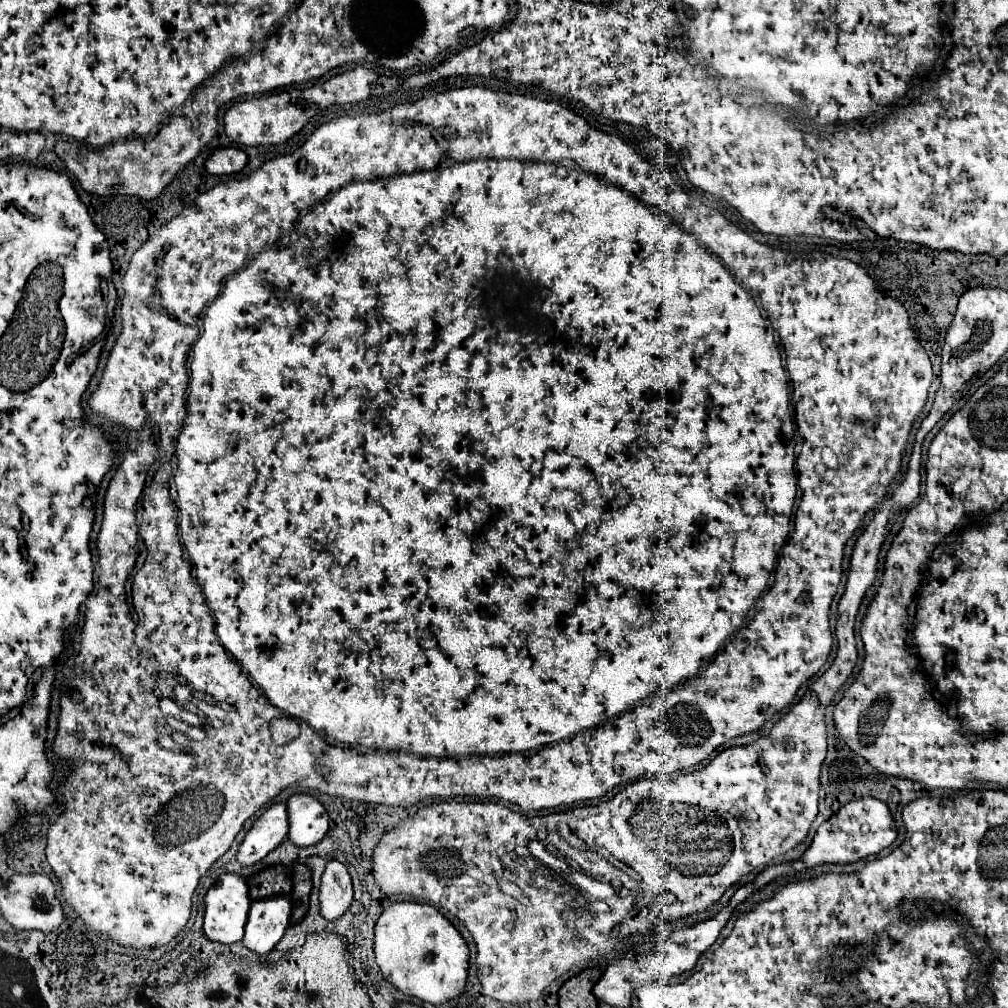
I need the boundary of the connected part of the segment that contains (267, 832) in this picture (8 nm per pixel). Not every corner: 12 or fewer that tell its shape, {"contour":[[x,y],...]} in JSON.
{"contour":[[272,804],[236,854],[256,864],[288,836],[288,808]]}

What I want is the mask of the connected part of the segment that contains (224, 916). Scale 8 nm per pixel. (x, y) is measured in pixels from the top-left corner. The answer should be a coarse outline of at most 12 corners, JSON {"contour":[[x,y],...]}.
{"contour":[[222,874],[206,892],[204,932],[242,940],[250,894],[240,874]]}

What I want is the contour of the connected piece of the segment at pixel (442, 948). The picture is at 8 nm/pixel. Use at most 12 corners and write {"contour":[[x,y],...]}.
{"contour":[[394,902],[376,964],[400,992],[456,998],[468,946],[434,908]]}

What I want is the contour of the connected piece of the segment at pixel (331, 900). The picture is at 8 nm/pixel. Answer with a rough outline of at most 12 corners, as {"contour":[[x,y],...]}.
{"contour":[[328,862],[320,886],[320,914],[340,918],[354,892],[348,868]]}

